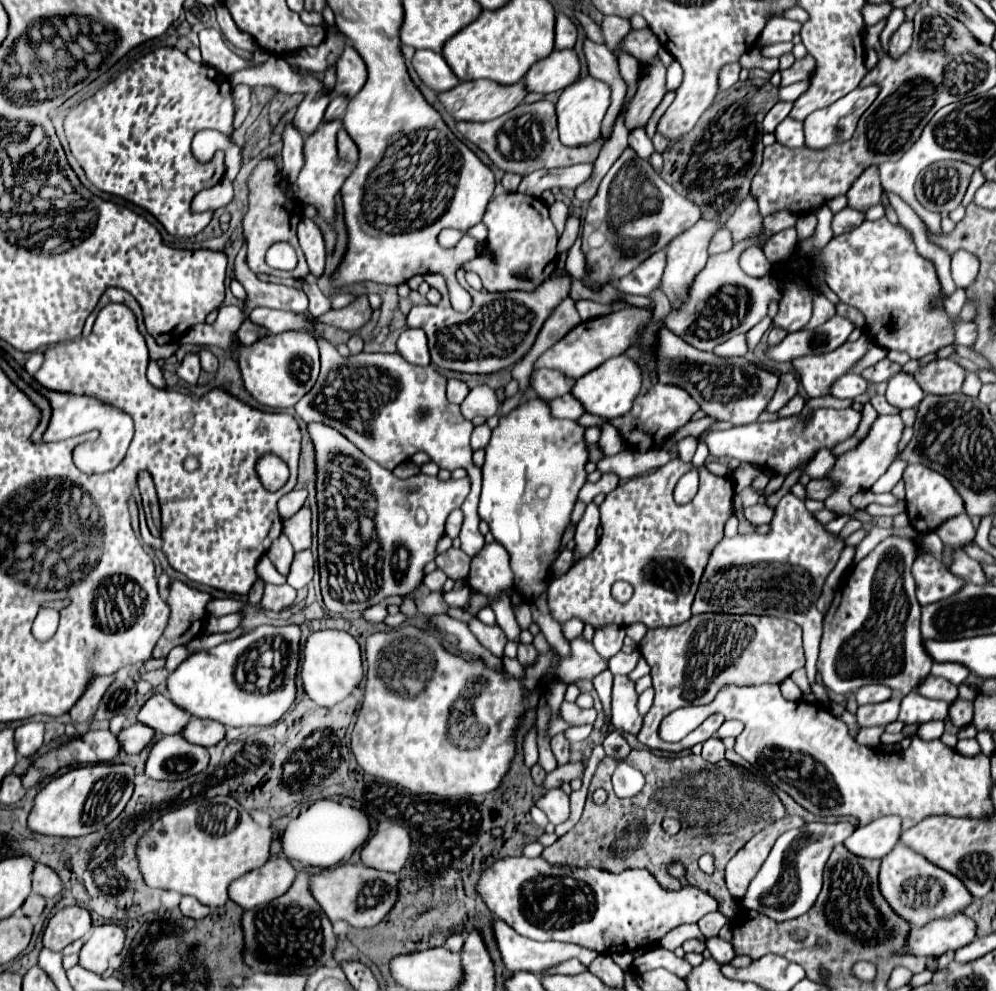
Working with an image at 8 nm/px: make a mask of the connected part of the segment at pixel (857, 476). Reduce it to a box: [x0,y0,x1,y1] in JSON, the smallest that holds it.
[825,415,905,515]

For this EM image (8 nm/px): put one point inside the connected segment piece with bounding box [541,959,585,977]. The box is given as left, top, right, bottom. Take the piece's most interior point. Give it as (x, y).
(571, 966)

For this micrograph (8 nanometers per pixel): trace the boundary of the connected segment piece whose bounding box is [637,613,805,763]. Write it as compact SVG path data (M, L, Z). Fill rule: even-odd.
M705 613L705 615L693 615L691 621L685 621L683 625L677 625L675 629L653 629L647 631L647 635L639 643L641 655L647 659L651 667L651 677L653 677L653 689L655 689L655 699L645 715L643 729L639 731L637 739L651 747L651 749L661 749L661 751L685 751L691 749L697 743L703 743L703 759L709 763L719 763L723 759L725 747L721 739L713 737L717 729L723 725L721 715L709 715L695 731L691 731L685 739L677 743L665 743L659 737L659 723L665 715L671 711L685 707L685 705L707 705L715 699L719 689L725 683L739 683L739 685L761 685L765 683L781 683L783 679L791 677L793 671L801 669L805 665L805 655L803 655L803 641L801 641L801 627L789 619L779 619L779 617L767 617L767 615L727 615L727 613Z

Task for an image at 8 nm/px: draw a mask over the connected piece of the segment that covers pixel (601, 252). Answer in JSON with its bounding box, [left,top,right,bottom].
[581,149,701,287]

